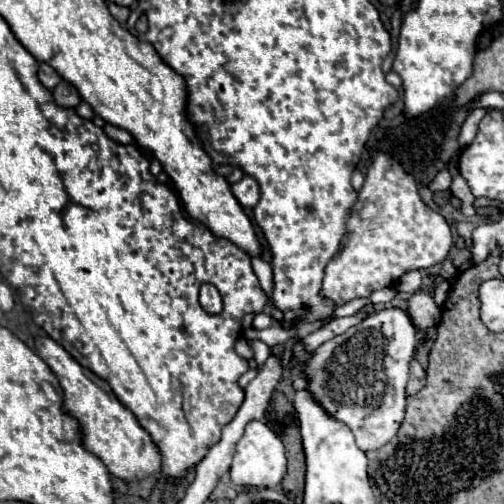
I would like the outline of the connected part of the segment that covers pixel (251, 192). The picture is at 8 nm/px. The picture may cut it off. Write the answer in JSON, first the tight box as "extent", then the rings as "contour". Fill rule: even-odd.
{"extent":[231,175,259,207],"contour":[[[245,175],[239,183],[231,185],[231,191],[235,195],[235,199],[243,205],[243,207],[255,207],[257,201],[259,201],[259,185],[253,177]]]}

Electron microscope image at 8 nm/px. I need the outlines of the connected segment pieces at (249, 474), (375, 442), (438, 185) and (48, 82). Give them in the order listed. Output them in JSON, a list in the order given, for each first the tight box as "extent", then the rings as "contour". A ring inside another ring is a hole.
[{"extent":[231,421,287,487],"contour":[[[251,421],[245,427],[241,441],[237,443],[231,463],[231,481],[241,487],[277,487],[285,471],[287,471],[287,461],[281,439],[267,427],[267,423]]]},{"extent":[303,307,417,449],"contour":[[[391,307],[367,315],[359,325],[323,343],[307,363],[303,375],[309,379],[309,391],[329,415],[353,431],[359,449],[381,449],[397,435],[405,415],[409,361],[417,343],[417,327],[409,313]]]},{"extent":[429,167,453,191],"contour":[[[445,167],[445,169],[441,169],[441,171],[437,173],[437,177],[429,183],[429,189],[431,189],[431,191],[449,191],[449,189],[451,189],[451,183],[453,183],[453,177],[451,177],[449,169]]]},{"extent":[39,63,61,89],"contour":[[[41,63],[41,67],[39,67],[39,81],[41,81],[47,89],[53,89],[53,87],[61,81],[61,77],[57,75],[57,71],[55,71],[53,67],[49,67],[47,63]]]}]

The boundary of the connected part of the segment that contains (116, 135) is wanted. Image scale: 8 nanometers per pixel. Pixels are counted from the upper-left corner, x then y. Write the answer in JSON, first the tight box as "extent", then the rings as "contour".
{"extent":[103,125,131,145],"contour":[[[105,125],[103,129],[105,129],[105,133],[107,133],[113,141],[117,141],[117,143],[123,143],[123,145],[131,143],[131,135],[129,135],[125,129],[115,127],[115,125]]]}

